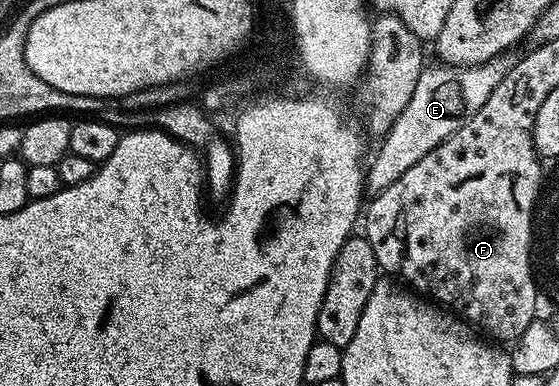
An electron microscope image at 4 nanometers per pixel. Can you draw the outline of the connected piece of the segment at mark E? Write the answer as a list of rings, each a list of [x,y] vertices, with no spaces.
[[[501,56],[477,66],[435,65],[429,65],[421,72],[418,84],[414,84],[414,93],[410,95],[410,104],[402,108],[398,120],[394,120],[387,134],[379,139],[377,146],[380,147],[373,158],[371,155],[366,168],[366,190],[369,195],[375,196],[390,188],[390,184],[394,184],[402,172],[414,168],[414,164],[418,164],[426,152],[438,148],[438,144],[458,132],[458,128],[462,128],[462,124],[466,124],[466,120],[470,120],[470,116],[474,116],[474,112],[478,112],[486,100],[490,100],[490,92],[502,84],[514,62],[508,56]]]

